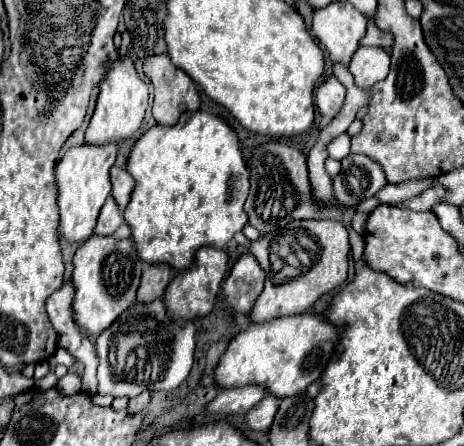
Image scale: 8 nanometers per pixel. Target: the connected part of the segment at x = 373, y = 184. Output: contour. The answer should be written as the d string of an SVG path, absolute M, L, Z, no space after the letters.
M348 154L342 170L334 178L334 196L342 206L358 206L362 200L376 196L386 186L382 168L360 154Z

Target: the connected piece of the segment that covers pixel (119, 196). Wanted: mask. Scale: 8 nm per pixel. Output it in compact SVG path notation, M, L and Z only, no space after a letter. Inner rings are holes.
M114 166L110 170L110 182L112 182L112 198L116 200L118 208L124 210L128 200L130 200L130 194L134 190L134 180L132 176L126 172L126 168L118 168Z

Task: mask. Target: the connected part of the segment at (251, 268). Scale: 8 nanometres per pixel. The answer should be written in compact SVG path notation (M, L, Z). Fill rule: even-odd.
M242 254L224 282L228 306L236 312L248 314L264 288L264 278L266 272L260 268L258 260L252 254Z

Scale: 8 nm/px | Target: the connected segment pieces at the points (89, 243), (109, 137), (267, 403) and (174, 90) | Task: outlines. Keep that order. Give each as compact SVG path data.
M92 236L92 240L86 240L74 254L72 284L76 288L76 296L72 300L72 314L76 324L86 330L88 336L102 334L136 302L140 274L142 262L132 240L116 240L114 236Z
M118 58L116 62L110 64L110 70L106 72L102 86L100 86L100 96L96 102L94 116L90 120L90 126L86 130L86 144L120 144L126 138L130 138L144 120L144 112L148 108L148 84L138 78L136 68L130 58Z
M266 394L258 404L254 404L248 412L244 412L244 420L250 430L268 430L268 424L272 424L272 416L276 414L278 398L272 394Z
M168 54L146 58L144 74L154 88L152 114L158 124L174 126L184 112L196 112L200 108L194 80L174 66Z

